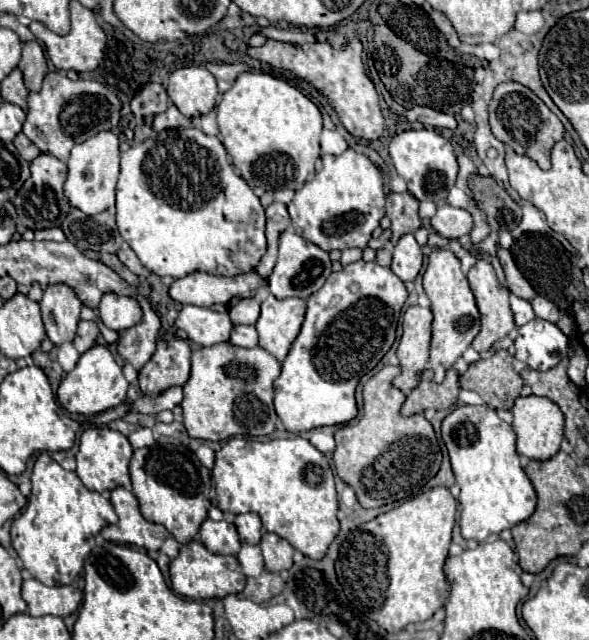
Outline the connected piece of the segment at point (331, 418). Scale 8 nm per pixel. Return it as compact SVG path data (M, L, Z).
M365 261L349 263L339 273L331 273L323 289L307 299L307 315L301 333L283 361L281 375L275 379L275 411L287 431L299 435L325 425L343 425L357 415L355 387L391 349L405 299L405 285L389 267Z

